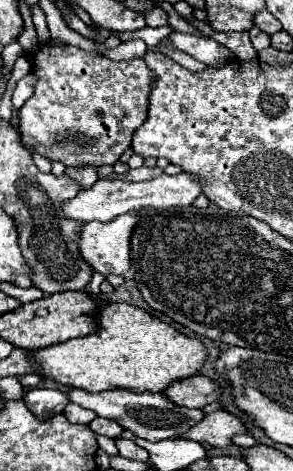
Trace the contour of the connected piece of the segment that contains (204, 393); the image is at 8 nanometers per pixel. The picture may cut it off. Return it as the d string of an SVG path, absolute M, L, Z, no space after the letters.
M188 376L182 380L172 382L164 392L170 402L184 408L204 408L210 402L216 402L218 398L218 386L206 378L206 376Z

